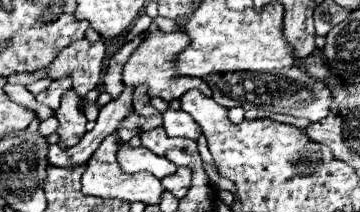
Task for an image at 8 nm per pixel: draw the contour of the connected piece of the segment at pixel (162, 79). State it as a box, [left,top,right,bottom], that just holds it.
[123,21,211,102]

